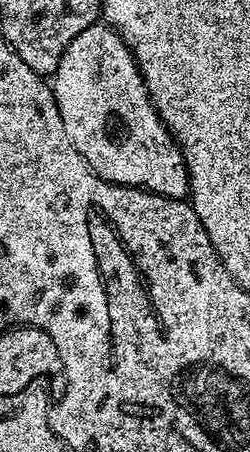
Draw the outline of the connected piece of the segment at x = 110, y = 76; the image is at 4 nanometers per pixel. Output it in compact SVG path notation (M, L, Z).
M97 22L86 26L82 34L75 36L70 46L66 46L56 71L50 77L50 87L62 118L62 126L66 130L66 138L70 138L74 150L78 150L80 157L97 176L112 184L143 188L145 192L175 200L188 196L188 171L183 149L168 133L168 127L160 121L160 115L148 97L140 67L114 28Z

